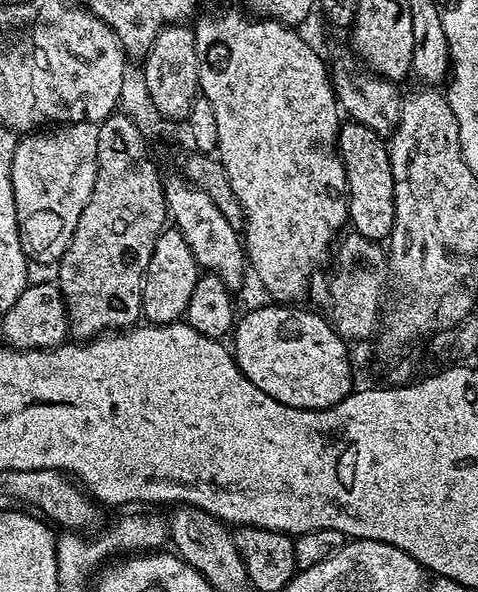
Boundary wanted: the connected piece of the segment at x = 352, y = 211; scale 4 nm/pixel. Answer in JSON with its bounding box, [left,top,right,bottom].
[335,120,395,242]

